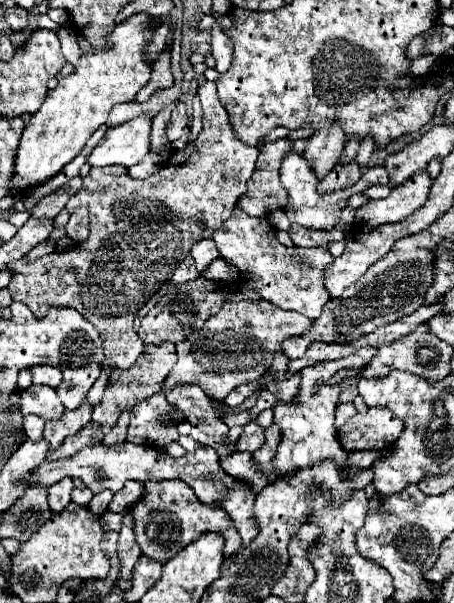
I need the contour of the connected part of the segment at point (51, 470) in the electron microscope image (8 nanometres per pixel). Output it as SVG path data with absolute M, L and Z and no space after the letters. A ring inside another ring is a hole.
M122 442L122 444L114 444L114 446L104 446L104 444L96 444L96 446L88 446L82 448L78 454L64 458L64 460L56 460L56 462L44 462L38 472L30 478L32 486L36 486L38 482L42 486L52 486L56 482L60 482L62 478L82 478L84 484L94 492L102 492L106 488L110 490L120 490L124 486L124 482L128 480L152 480L152 482L160 482L160 480L182 480L186 482L194 494L198 496L200 502L204 504L220 504L234 528L238 530L240 538L242 538L242 546L250 544L256 534L258 534L258 524L254 518L254 506L250 506L250 486L246 486L244 482L238 482L236 478L228 476L222 466L220 466L220 458L214 450L210 450L208 446L200 446L196 452L188 452L182 458L172 458L168 454L160 454L158 448L150 448L150 446L136 446L130 442Z

